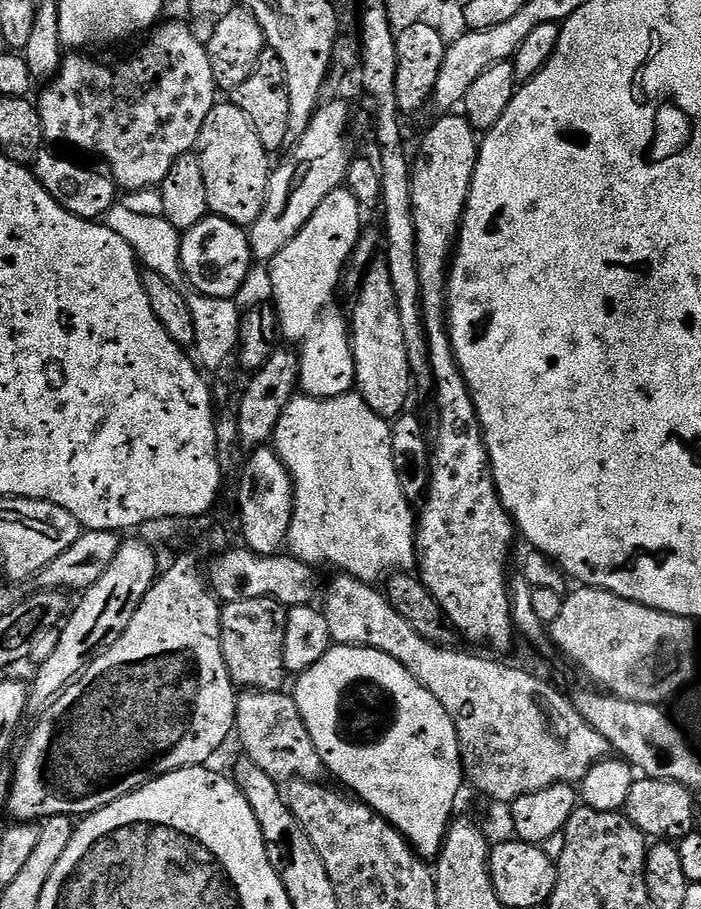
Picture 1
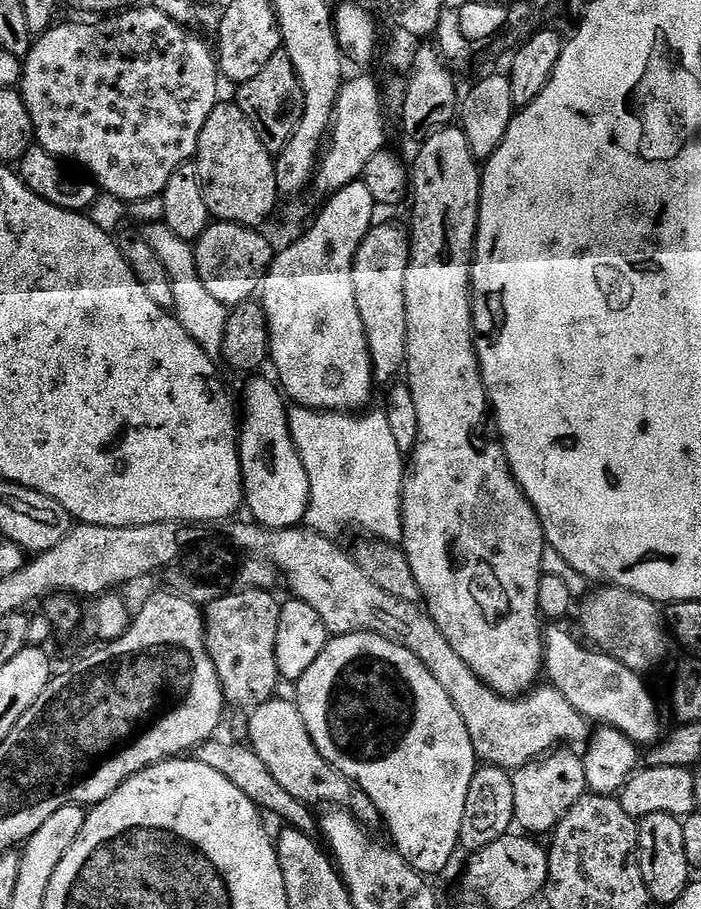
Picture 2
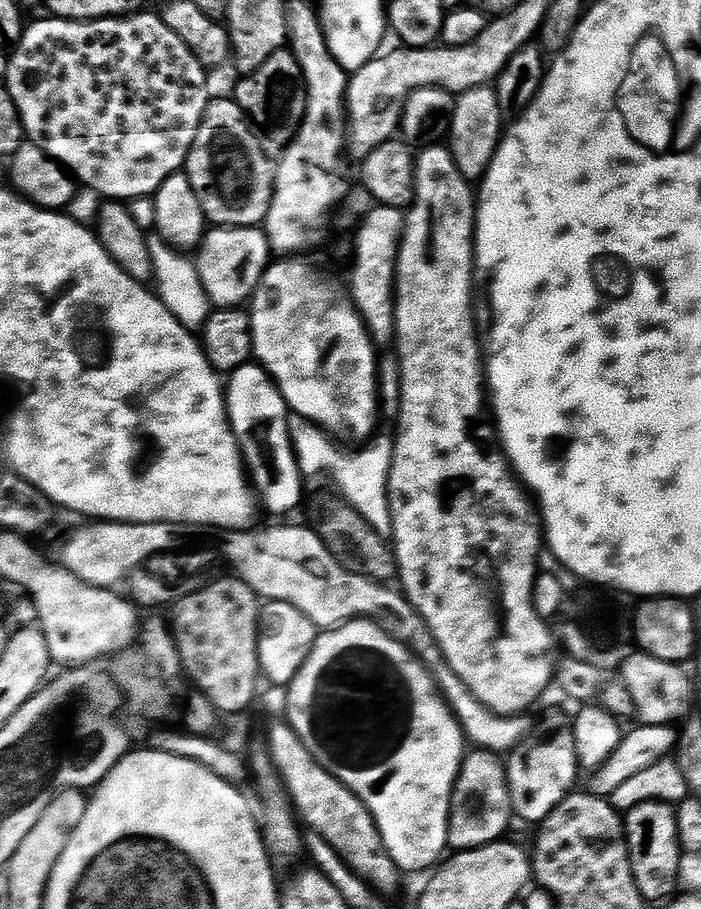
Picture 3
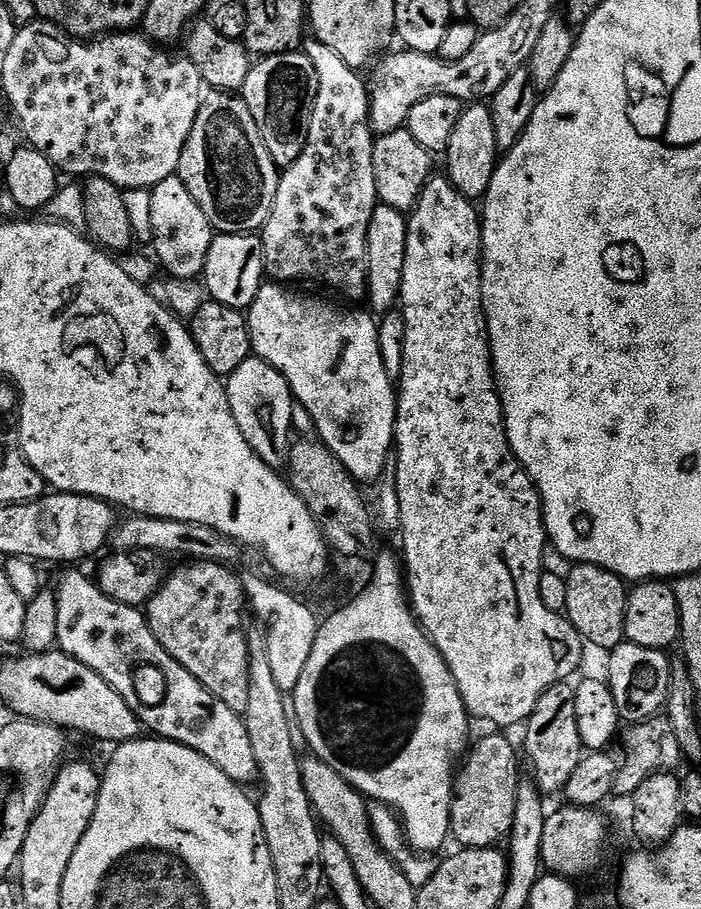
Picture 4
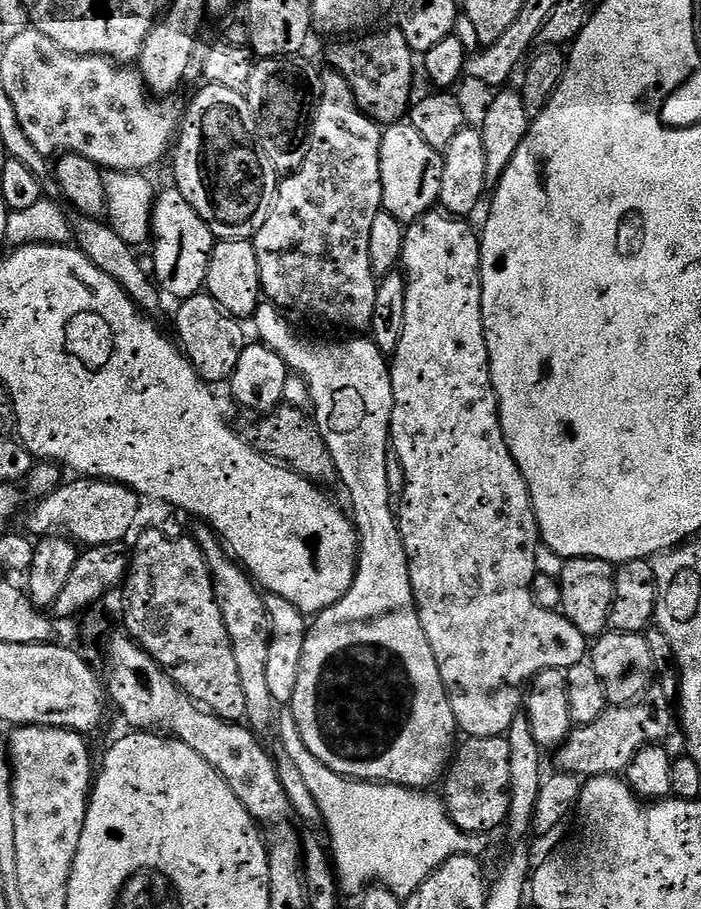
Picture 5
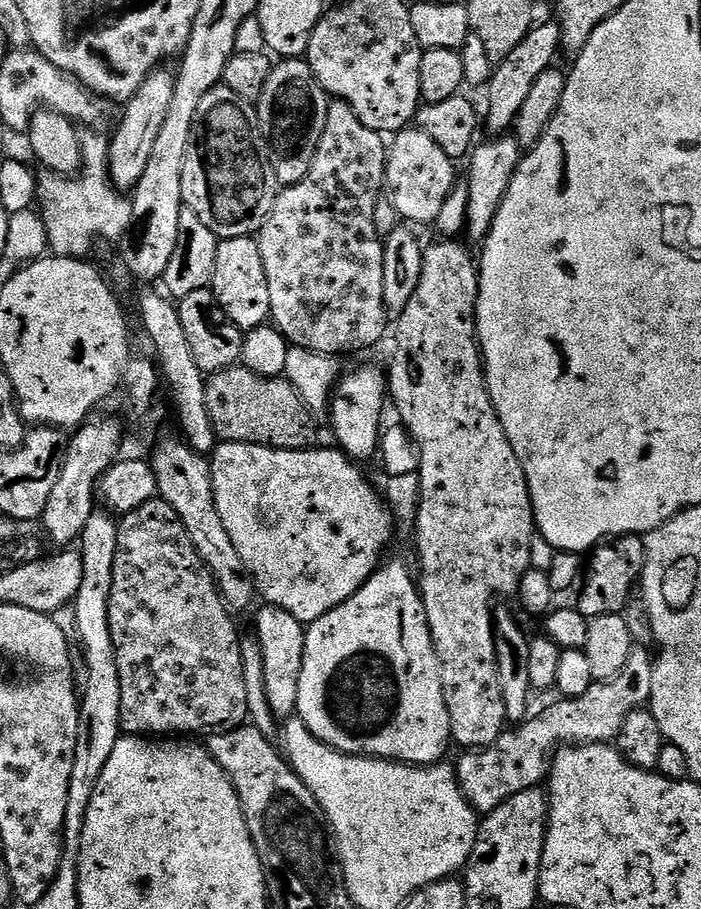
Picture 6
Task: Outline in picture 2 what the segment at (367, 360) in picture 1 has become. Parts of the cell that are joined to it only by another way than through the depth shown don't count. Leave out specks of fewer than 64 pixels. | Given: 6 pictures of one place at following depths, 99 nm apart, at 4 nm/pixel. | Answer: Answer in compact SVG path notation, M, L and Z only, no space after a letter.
M373 223L372 228L366 234L366 238L362 242L362 246L358 246L358 250L352 259L352 281L354 282L354 302L358 302L358 318L362 318L362 326L366 334L366 342L370 350L370 358L372 359L372 379L377 385L384 384L388 386L397 379L396 375L401 375L402 369L405 367L404 362L404 267L408 264L408 250L406 247L406 232L399 228L396 224L380 224Z

